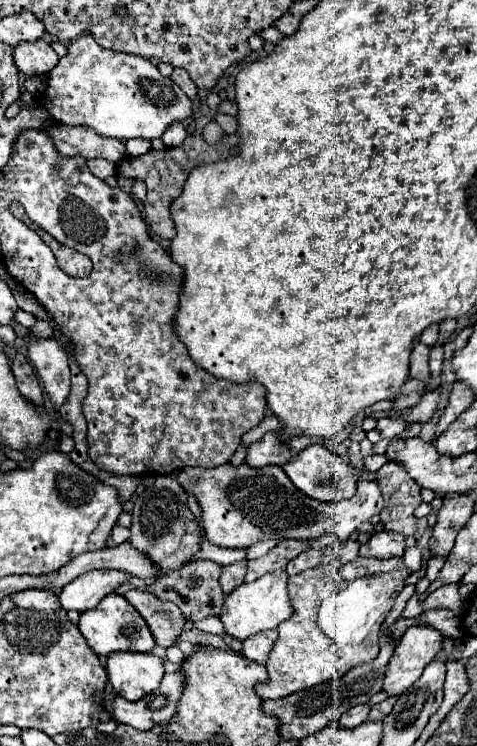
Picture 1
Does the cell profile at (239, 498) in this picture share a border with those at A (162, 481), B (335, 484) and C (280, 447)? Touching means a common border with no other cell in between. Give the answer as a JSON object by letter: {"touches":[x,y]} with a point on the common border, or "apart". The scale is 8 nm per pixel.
{"A":{"touches":[179,484]},"B":{"touches":[314,498]},"C":{"touches":[261,466]}}

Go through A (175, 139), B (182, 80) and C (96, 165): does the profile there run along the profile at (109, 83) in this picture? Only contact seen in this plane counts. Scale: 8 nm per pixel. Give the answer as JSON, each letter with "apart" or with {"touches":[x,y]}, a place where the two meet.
{"A":{"touches":[170,126]},"B":{"touches":[179,88]},"C":"apart"}

